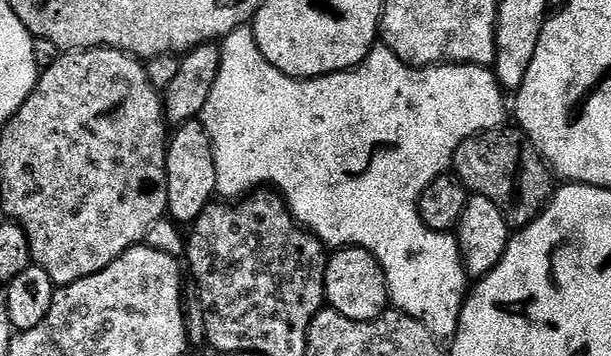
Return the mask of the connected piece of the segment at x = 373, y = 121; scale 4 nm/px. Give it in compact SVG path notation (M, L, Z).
M252 25L235 28L235 32L226 34L221 47L221 63L219 64L219 76L215 76L215 88L211 88L211 96L207 96L207 104L201 113L200 122L207 128L213 145L215 156L215 184L217 194L225 200L237 200L250 192L256 192L268 184L276 193L284 198L289 205L289 211L294 218L309 231L316 234L319 241L329 248L344 248L358 246L376 256L377 263L383 268L385 279L389 285L389 301L402 314L419 320L429 329L434 338L438 340L452 340L459 328L459 316L461 305L466 300L467 275L465 264L461 261L461 247L452 233L443 230L432 230L423 224L421 214L417 210L417 201L421 194L429 187L437 177L443 173L442 167L437 167L439 161L448 163L453 154L467 140L476 134L484 134L487 130L496 130L504 127L505 122L505 98L506 95L497 82L497 75L487 66L462 66L449 64L439 66L409 66L395 52L388 50L384 44L374 45L369 55L354 66L351 70L339 70L335 74L324 74L321 78L292 78L279 68L275 68L259 52L259 44L253 35Z

